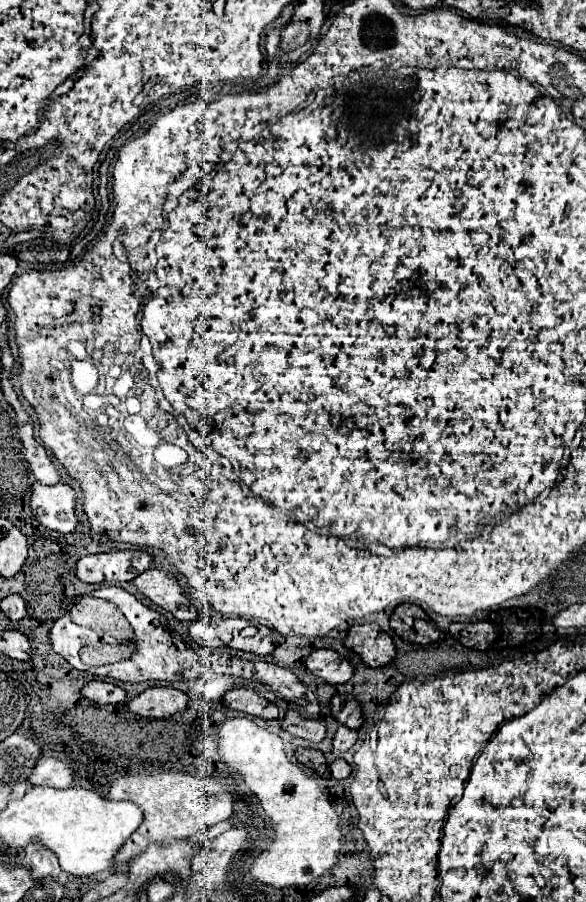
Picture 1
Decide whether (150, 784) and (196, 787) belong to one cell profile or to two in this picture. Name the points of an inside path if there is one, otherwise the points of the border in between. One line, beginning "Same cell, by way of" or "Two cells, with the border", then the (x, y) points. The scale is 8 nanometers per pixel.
Same cell, by way of (173, 791)

